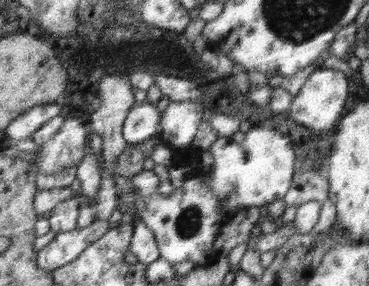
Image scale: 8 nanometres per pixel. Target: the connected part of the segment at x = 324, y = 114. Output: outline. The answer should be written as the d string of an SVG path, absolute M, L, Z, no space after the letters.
M317 68L307 78L299 94L293 98L288 111L289 119L301 123L309 129L315 130L319 134L329 134L337 129L335 124L341 118L341 112L345 108L348 98L349 79L344 72L331 68Z

